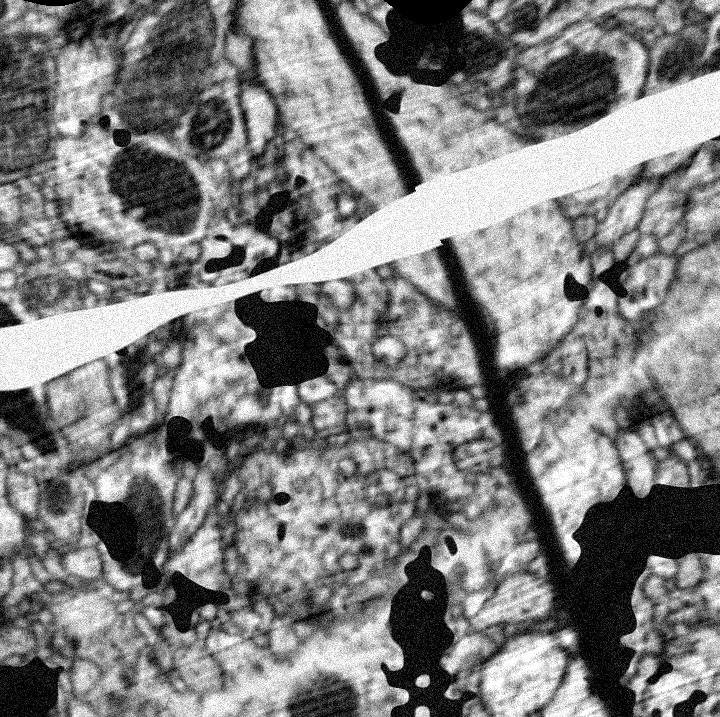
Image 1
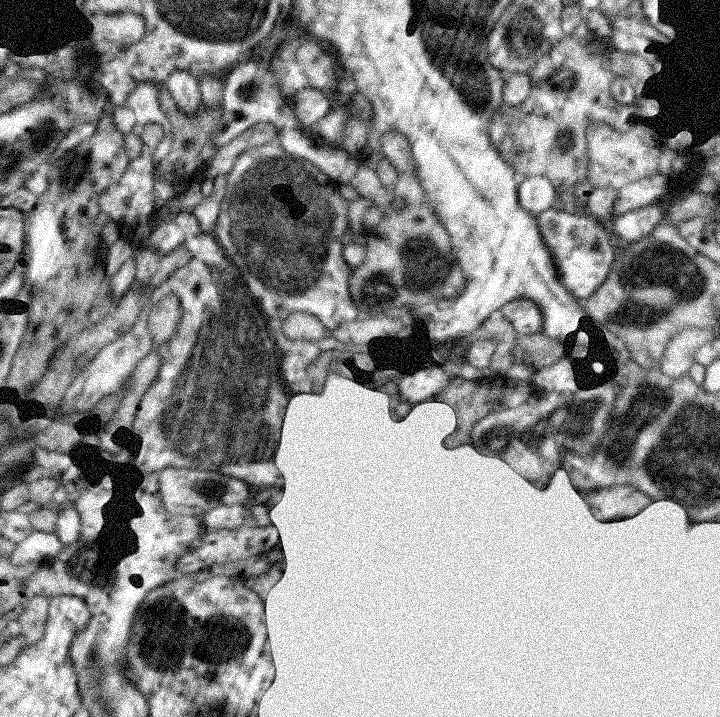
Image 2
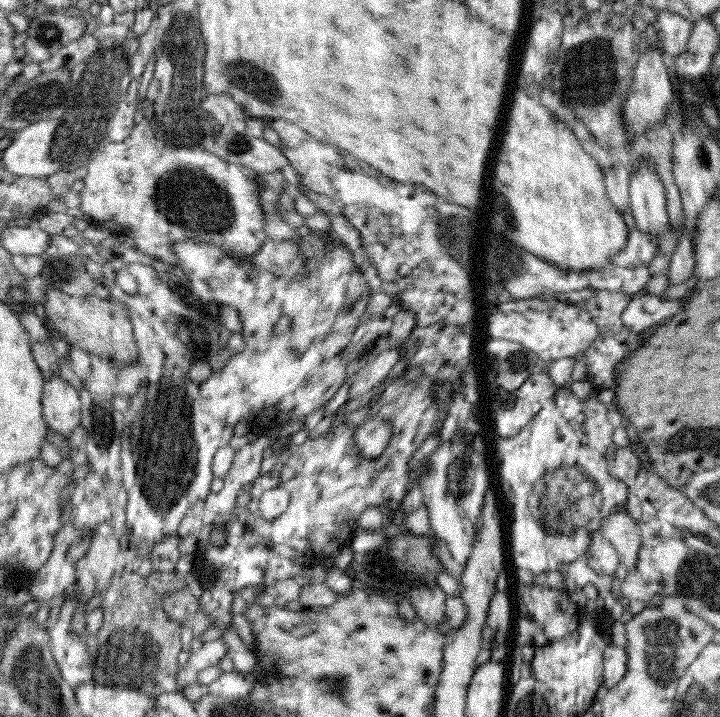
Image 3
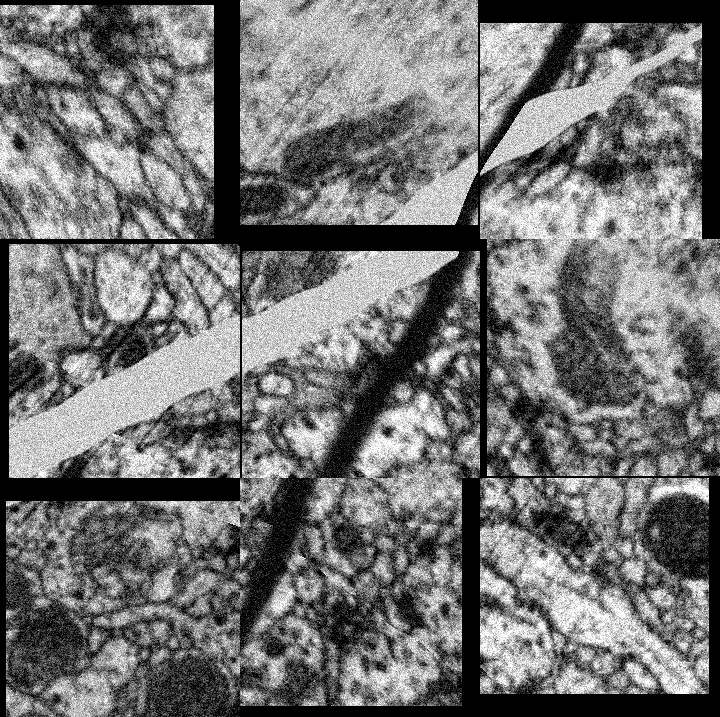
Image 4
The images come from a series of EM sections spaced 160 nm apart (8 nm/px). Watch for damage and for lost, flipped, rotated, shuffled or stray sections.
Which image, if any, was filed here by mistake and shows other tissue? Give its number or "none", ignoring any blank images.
2

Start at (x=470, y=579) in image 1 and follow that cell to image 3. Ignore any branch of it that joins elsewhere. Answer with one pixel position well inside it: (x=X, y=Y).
(x=455, y=483)

